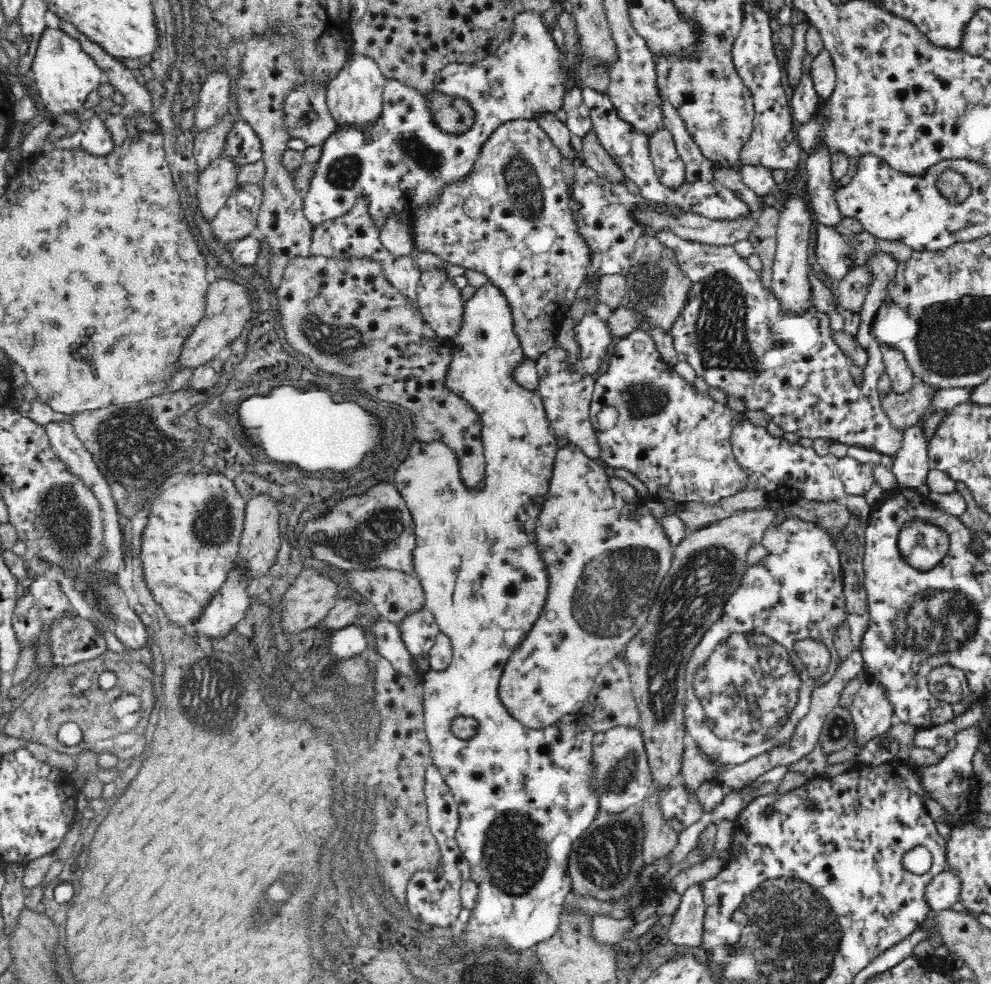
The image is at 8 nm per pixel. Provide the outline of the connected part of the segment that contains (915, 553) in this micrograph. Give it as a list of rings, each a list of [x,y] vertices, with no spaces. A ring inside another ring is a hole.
[[[921,516],[904,520],[896,536],[900,557],[918,572],[938,566],[948,554],[950,543],[950,533],[945,528]]]

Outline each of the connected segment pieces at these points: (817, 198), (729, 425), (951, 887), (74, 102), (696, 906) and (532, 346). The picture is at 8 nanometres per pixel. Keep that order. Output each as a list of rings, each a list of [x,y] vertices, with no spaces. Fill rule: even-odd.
[[[818,149],[815,153],[806,157],[806,193],[811,210],[816,213],[816,218],[828,226],[835,226],[842,214],[835,199],[837,186],[831,171],[831,158],[824,149]]]
[[[638,329],[624,338],[617,339],[616,348],[614,348],[614,354],[612,354],[610,362],[608,362],[606,372],[604,372],[604,374],[600,374],[600,376],[598,376],[598,380],[596,380],[591,404],[592,422],[597,428],[598,438],[601,441],[600,461],[611,470],[625,468],[628,471],[631,471],[645,483],[647,489],[650,490],[650,494],[667,495],[670,498],[675,499],[679,506],[684,502],[716,502],[716,500],[721,499],[724,496],[730,496],[730,494],[738,492],[740,488],[747,486],[749,482],[747,472],[742,469],[742,466],[735,458],[731,445],[731,432],[734,424],[734,415],[735,414],[730,410],[728,405],[716,402],[716,400],[713,400],[710,395],[708,395],[708,392],[700,392],[700,390],[696,388],[694,382],[676,373],[673,365],[670,365],[663,360],[661,352],[658,351],[658,348],[656,347],[656,342],[645,329]],[[604,406],[612,406],[612,408],[616,410],[616,424],[614,424],[614,428],[608,428],[608,430],[600,430],[600,424],[598,423],[598,420],[596,420],[598,412],[600,412]]]
[[[949,867],[942,870],[931,880],[926,889],[926,894],[933,912],[950,909],[954,902],[961,900],[959,870]]]
[[[46,27],[39,38],[39,43],[32,63],[30,64],[35,83],[41,100],[45,106],[46,114],[53,119],[66,114],[79,116],[80,122],[84,120],[86,112],[84,104],[88,96],[102,86],[102,72],[90,55],[84,52],[78,40],[62,29]]]
[[[702,882],[690,884],[681,894],[676,913],[669,928],[670,941],[684,947],[696,947],[703,942],[702,922],[705,914]]]
[[[536,119],[504,122],[482,142],[470,170],[446,182],[436,196],[420,202],[411,220],[414,251],[430,253],[465,269],[479,268],[502,287],[512,307],[522,349],[534,363],[544,352],[557,347],[561,322],[570,316],[576,292],[592,271],[594,251],[570,209],[571,193],[564,182],[562,157]]]

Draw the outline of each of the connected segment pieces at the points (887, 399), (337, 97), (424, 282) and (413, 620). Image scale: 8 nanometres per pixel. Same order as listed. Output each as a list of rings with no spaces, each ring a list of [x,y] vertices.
[[[925,384],[916,385],[904,393],[888,393],[880,400],[880,404],[890,424],[903,431],[918,420],[918,416],[928,406],[931,393],[936,390],[937,388]]]
[[[354,53],[354,58],[338,72],[327,86],[327,105],[338,125],[371,129],[378,124],[383,111],[386,78],[374,60]]]
[[[440,262],[438,266],[434,264],[434,266],[422,268],[416,298],[430,329],[434,330],[438,336],[452,340],[458,337],[464,328],[468,301],[464,300],[462,288],[452,282],[452,276],[448,274],[445,267],[444,263]]]
[[[423,608],[422,612],[408,616],[399,625],[409,651],[417,660],[426,663],[426,668],[430,670],[430,651],[441,631],[435,617],[427,608]]]

